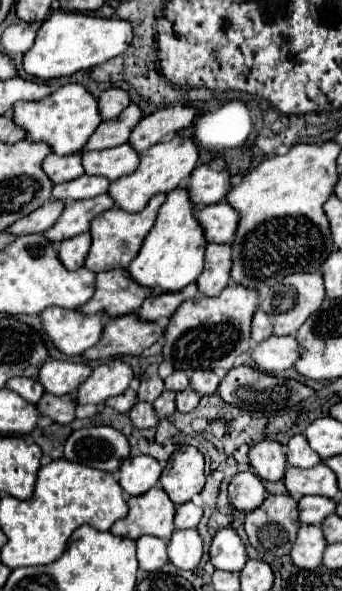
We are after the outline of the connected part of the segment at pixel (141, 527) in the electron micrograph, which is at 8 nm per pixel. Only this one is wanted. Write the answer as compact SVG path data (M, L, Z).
M156 485L140 497L130 497L128 507L130 507L128 517L116 521L110 533L134 541L140 539L142 535L154 535L170 541L176 511L170 497L162 491L162 487Z

